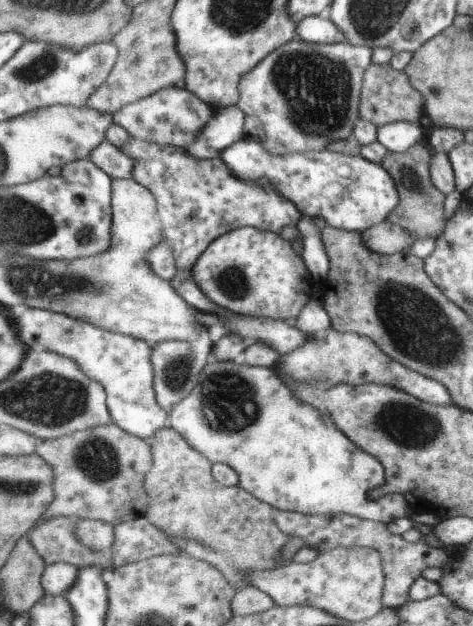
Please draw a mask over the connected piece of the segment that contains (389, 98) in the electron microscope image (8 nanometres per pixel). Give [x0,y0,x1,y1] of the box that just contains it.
[359,63,423,127]

